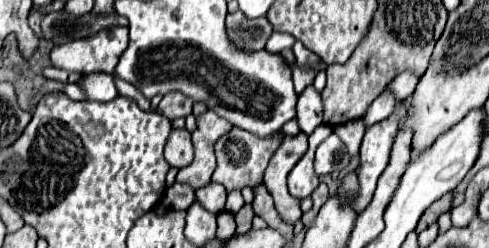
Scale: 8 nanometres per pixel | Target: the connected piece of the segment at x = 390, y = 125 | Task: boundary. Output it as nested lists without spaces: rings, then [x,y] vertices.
[[[404,101],[396,103],[390,117],[368,127],[366,135],[362,139],[360,173],[358,173],[360,175],[360,193],[356,199],[356,211],[358,213],[370,203],[370,197],[376,189],[376,181],[388,165],[390,149],[392,149],[392,143],[398,135],[398,123],[400,123],[402,115],[406,113],[406,105],[402,105],[402,103]]]

